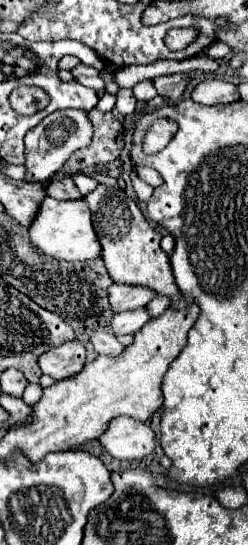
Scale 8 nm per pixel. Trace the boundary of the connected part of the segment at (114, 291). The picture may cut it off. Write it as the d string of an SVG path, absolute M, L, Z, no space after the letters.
M113 283L109 287L109 303L113 313L145 307L153 297L155 297L155 291L151 291L149 287L131 287L131 285L119 285L119 283Z

